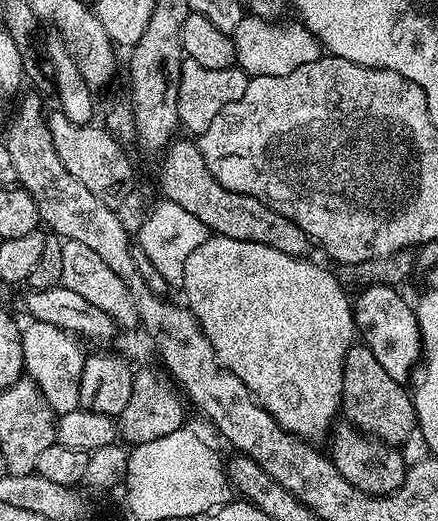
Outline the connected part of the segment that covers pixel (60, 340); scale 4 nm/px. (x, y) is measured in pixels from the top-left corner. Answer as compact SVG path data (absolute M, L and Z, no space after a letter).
M40 321L30 322L23 327L22 352L24 369L42 390L42 398L57 416L70 414L70 410L80 407L80 383L85 349L80 349L81 341L71 332L63 332L58 326L50 326Z

